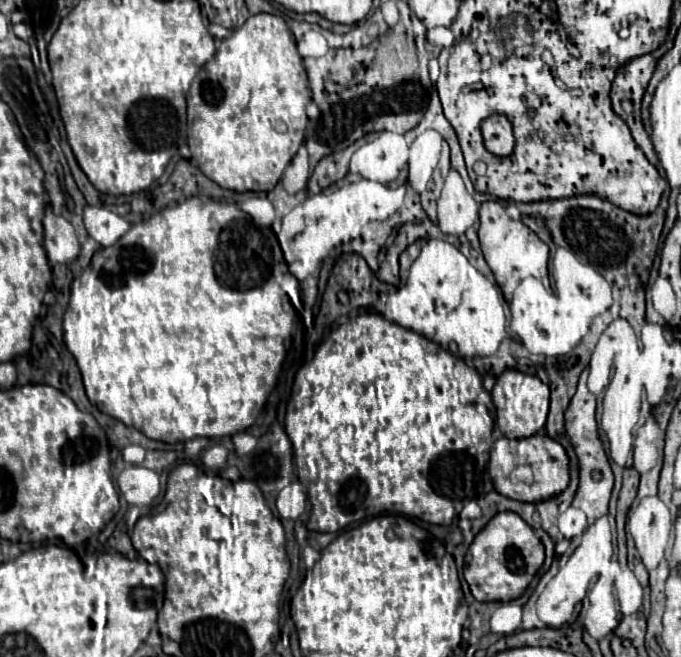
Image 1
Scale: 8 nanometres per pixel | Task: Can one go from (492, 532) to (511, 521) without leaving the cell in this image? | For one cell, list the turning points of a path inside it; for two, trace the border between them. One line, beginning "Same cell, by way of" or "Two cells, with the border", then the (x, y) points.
Same cell, by way of (492, 525)

